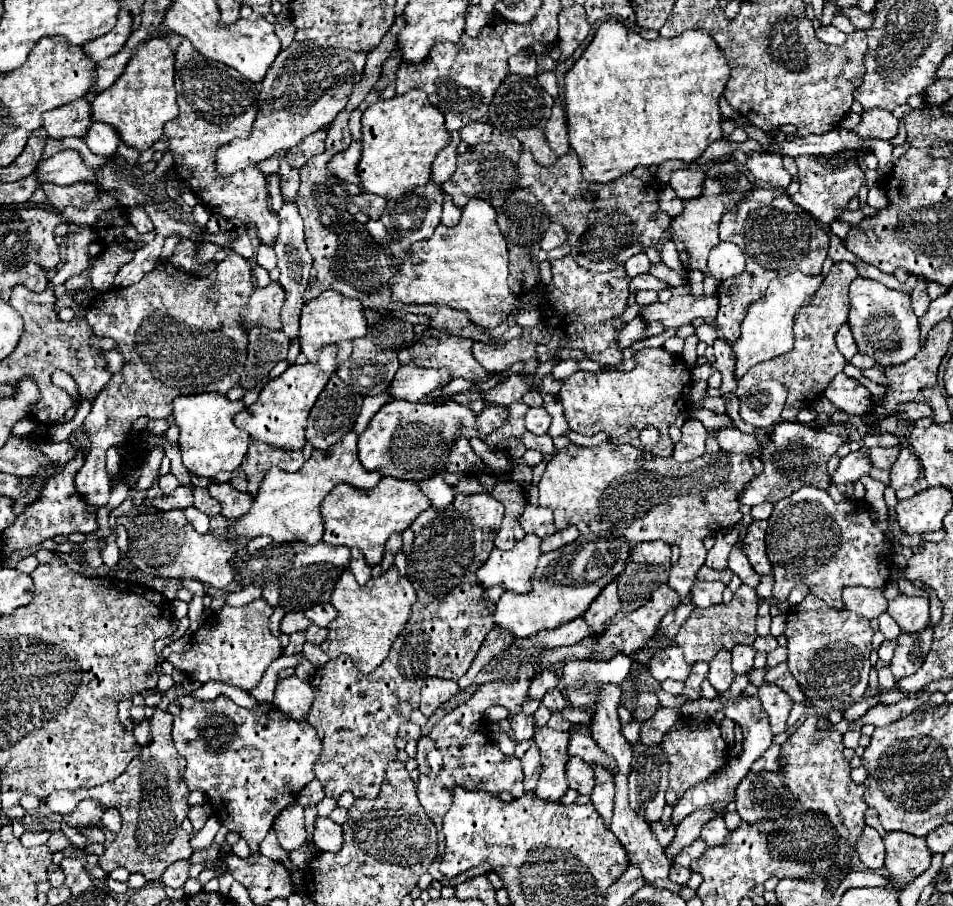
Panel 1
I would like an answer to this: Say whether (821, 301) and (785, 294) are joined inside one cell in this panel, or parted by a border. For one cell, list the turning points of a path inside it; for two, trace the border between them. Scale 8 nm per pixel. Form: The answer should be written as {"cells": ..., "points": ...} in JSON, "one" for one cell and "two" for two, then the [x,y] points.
{"cells":"two","points":[[789,351],[794,345],[793,325],[796,312],[803,305],[809,303],[809,299],[822,285],[824,277]]}

